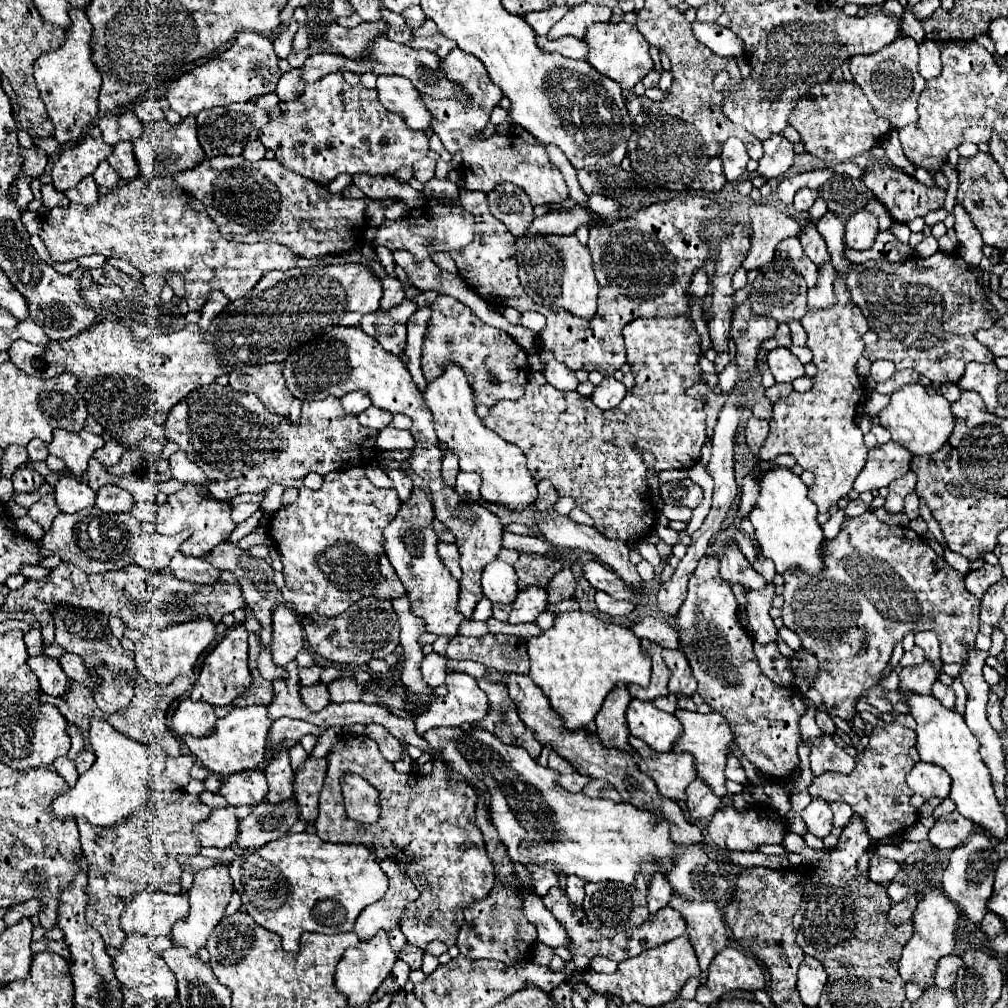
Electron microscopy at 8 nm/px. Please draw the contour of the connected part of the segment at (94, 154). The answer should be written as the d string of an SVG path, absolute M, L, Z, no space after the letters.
M93 126L89 130L89 136L73 146L73 148L65 148L53 164L51 170L51 178L53 178L53 186L59 192L67 192L69 188L77 186L77 182L83 176L93 174L93 170L113 152L111 146L107 146L103 142L101 130L97 126Z

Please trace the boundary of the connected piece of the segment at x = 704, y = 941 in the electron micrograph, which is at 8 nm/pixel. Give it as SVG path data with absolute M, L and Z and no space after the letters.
M675 894L669 906L679 910L687 920L687 934L691 938L691 944L695 946L701 966L699 976L707 976L707 968L715 958L715 954L729 948L731 942L731 938L725 932L723 912L717 908L715 902L703 902L703 904L685 902Z

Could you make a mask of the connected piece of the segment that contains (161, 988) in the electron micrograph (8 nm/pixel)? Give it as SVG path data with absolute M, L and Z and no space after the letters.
M127 936L125 944L119 950L119 956L113 960L115 964L115 976L125 988L137 988L137 986L149 986L155 994L155 1002L163 1000L167 1004L177 1000L177 986L175 986L175 974L171 974L171 968L163 962L161 952L171 948L171 940L167 936Z

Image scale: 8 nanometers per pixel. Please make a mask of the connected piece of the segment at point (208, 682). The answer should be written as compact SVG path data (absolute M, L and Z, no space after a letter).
M237 624L227 630L225 638L215 646L215 650L205 658L201 674L191 690L191 700L203 700L209 702L211 706L231 706L235 698L245 694L247 686L251 686L251 672L247 664L247 636L249 630L245 624Z

